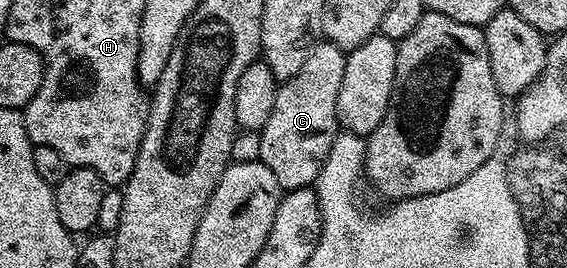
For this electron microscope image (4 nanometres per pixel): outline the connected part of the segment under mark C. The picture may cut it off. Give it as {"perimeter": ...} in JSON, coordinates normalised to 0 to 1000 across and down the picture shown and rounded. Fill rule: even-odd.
{"perimeter":[[[563,157],[543,201],[543,231],[529,246],[529,276],[492,310],[487,396],[480,396],[480,429],[459,496],[455,593],[466,619],[473,619],[473,634],[480,634],[480,649],[487,649],[487,679],[501,709],[549,698],[578,590],[586,530],[600,489],[596,369],[600,366],[600,306],[607,306],[610,213],[612,198],[593,168]]]}

